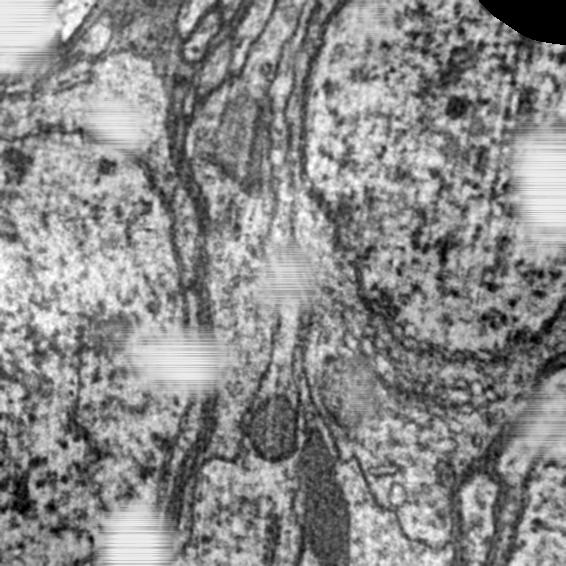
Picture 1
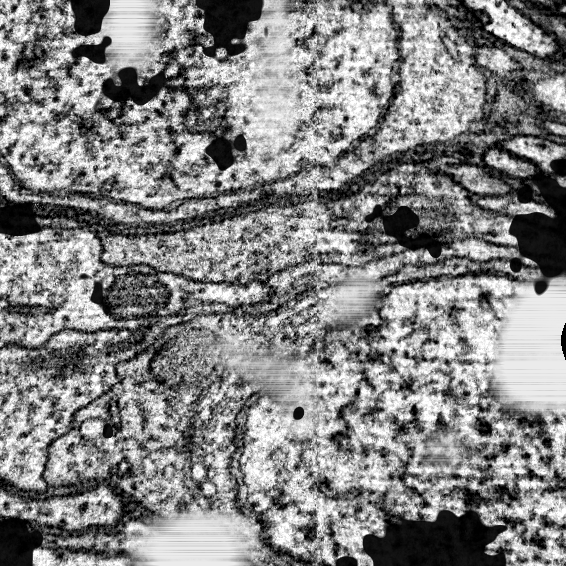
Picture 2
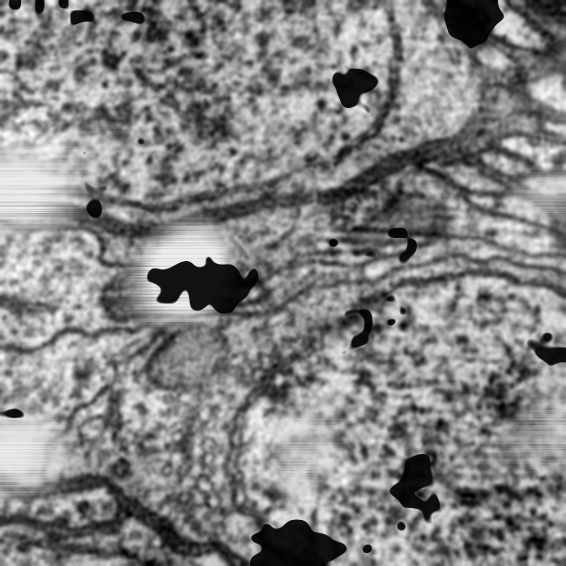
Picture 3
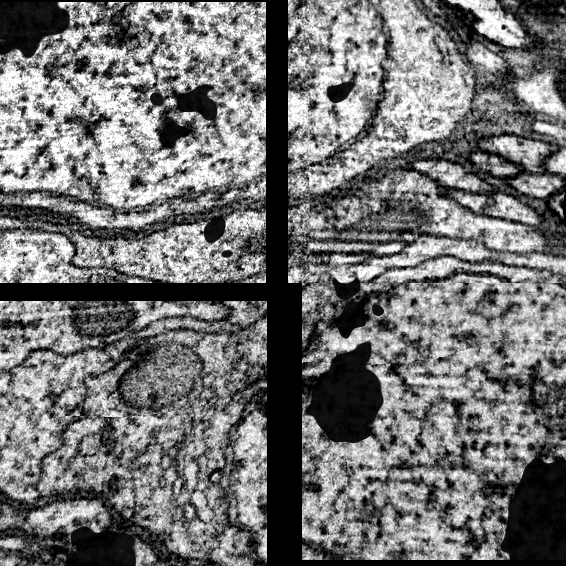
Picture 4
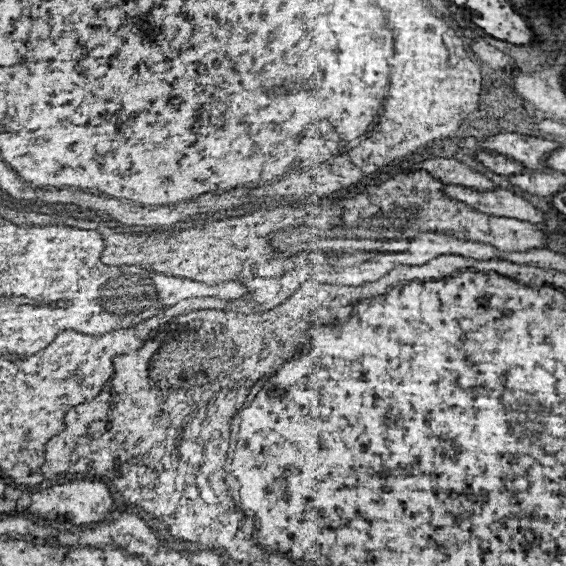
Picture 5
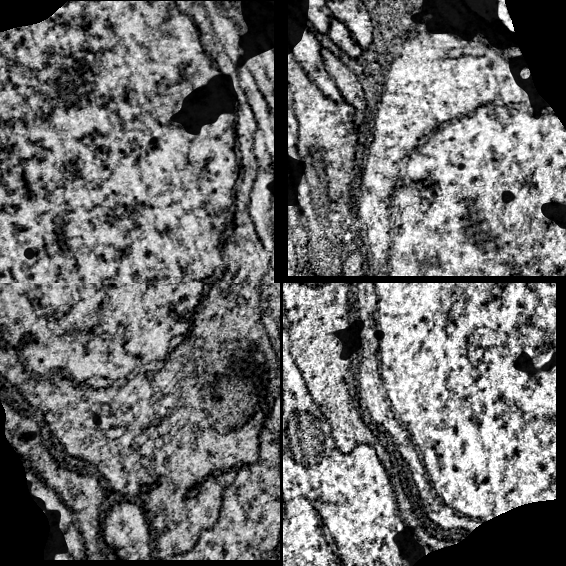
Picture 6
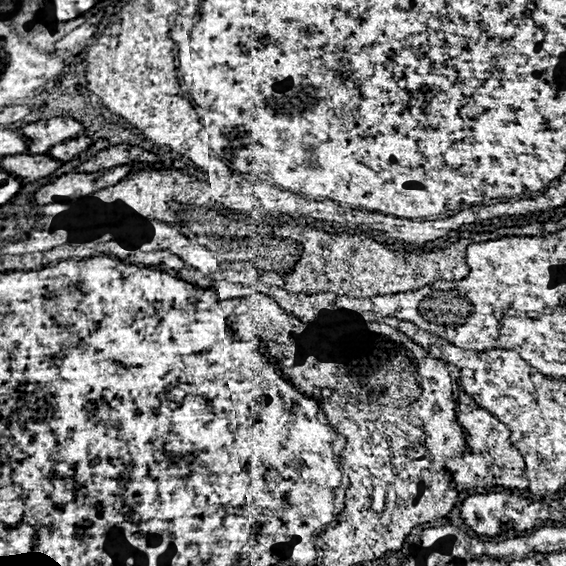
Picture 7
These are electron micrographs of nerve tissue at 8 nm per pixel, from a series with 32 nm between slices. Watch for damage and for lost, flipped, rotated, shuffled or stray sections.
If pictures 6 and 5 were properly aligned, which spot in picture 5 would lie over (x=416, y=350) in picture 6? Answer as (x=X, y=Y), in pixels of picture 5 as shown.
(x=179, y=162)

